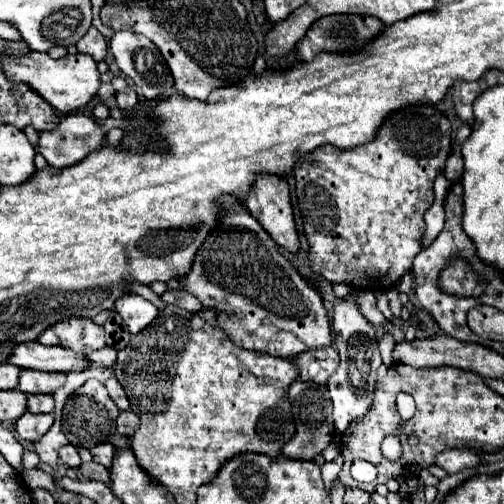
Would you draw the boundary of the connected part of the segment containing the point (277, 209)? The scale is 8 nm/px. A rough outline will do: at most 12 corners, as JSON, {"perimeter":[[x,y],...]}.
{"perimeter":[[258,176],[248,212],[292,254],[300,250],[288,182]]}

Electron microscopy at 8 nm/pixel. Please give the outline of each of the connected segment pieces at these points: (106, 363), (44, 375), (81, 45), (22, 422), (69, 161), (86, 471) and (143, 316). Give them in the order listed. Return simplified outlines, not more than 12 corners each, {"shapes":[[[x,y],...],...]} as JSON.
{"shapes":[[[112,346],[88,356],[94,364],[112,368],[116,350]],[[22,370],[18,390],[54,394],[66,382],[62,372]],[[94,26],[76,42],[96,62],[108,54],[104,36]],[[22,414],[16,420],[20,440],[36,442],[52,426],[52,414]],[[64,116],[40,132],[38,152],[54,168],[72,166],[102,146],[98,124]],[[102,464],[80,466],[84,480],[110,484],[110,472]],[[138,294],[122,296],[114,310],[138,334],[158,308]]]}

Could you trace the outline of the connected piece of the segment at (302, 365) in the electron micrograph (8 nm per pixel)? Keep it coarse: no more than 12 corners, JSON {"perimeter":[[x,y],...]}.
{"perimeter":[[328,346],[292,358],[298,380],[326,384],[338,368],[338,352]]}

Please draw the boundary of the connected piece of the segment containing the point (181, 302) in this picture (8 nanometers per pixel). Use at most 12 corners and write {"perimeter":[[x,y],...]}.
{"perimeter":[[168,290],[162,294],[166,304],[202,310],[202,304],[188,292]]}

